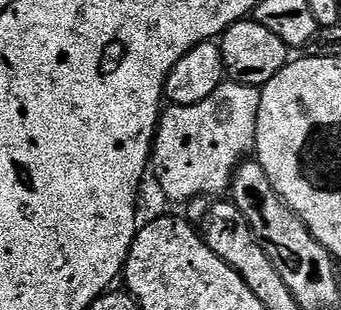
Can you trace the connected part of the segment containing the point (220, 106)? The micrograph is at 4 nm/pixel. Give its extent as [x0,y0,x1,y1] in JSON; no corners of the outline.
[151,81,261,205]

